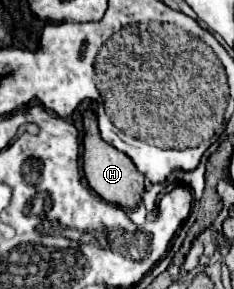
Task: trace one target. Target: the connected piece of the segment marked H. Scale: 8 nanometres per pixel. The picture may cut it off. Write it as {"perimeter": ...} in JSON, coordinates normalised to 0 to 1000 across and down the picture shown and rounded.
{"perimeter":[[[376,377],[359,391],[359,606],[376,619],[376,640],[462,702],[487,702],[504,716],[581,716],[598,702],[598,668],[615,661],[615,612],[590,599],[581,571],[538,543],[538,529],[487,516],[453,488],[436,488],[419,453],[410,398]]]}

